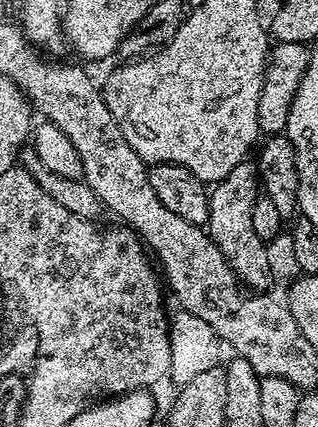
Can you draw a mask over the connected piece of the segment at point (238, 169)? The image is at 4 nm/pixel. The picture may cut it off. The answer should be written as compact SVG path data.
M250 162L235 163L210 192L210 238L224 254L234 275L250 290L266 290L270 284L270 256L266 253L268 244L256 238L256 230L252 230L252 206L256 206L259 195L258 170Z

